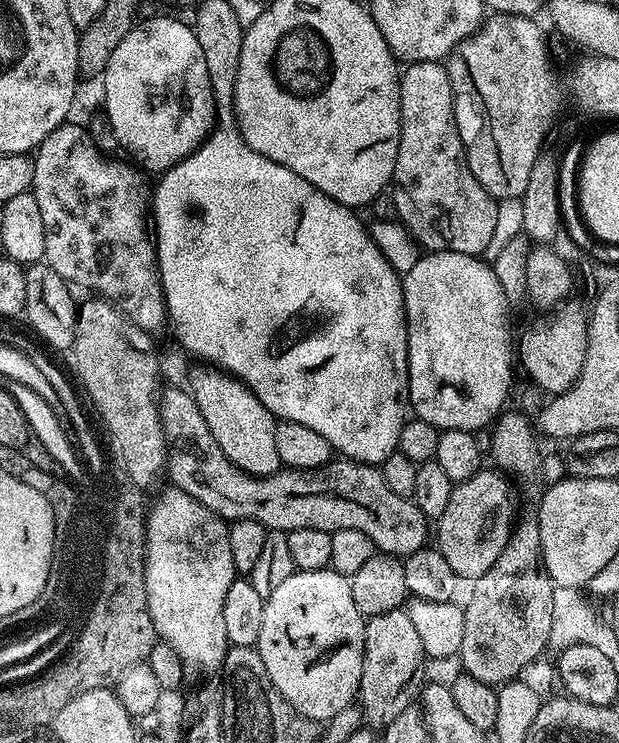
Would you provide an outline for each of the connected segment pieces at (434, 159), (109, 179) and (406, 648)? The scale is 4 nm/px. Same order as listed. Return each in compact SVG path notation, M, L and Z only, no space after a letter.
M439 60L430 62L418 62L409 64L403 69L400 78L400 141L398 142L398 158L394 162L394 174L390 185L390 194L396 203L396 215L401 224L407 228L408 233L416 239L421 249L428 252L457 252L458 254L470 254L471 256L480 256L486 250L494 233L494 226L498 221L498 210L496 209L498 201L493 198L489 192L480 185L478 178L470 170L468 160L464 157L464 143L458 134L456 125L456 111L452 101L452 87L448 77L448 69Z
M67 122L58 125L35 149L32 193L38 198L42 226L46 226L44 260L63 280L94 288L98 291L95 293L113 301L145 332L156 334L160 327L165 327L166 309L156 266L156 248L150 235L150 192L144 189L145 177L139 167L116 159L107 158L95 148L87 127Z
M399 607L384 614L367 617L364 626L364 661L358 707L369 725L388 724L394 718L398 718L402 710L413 707L426 680L424 663L426 657L422 650L422 642L408 611Z

